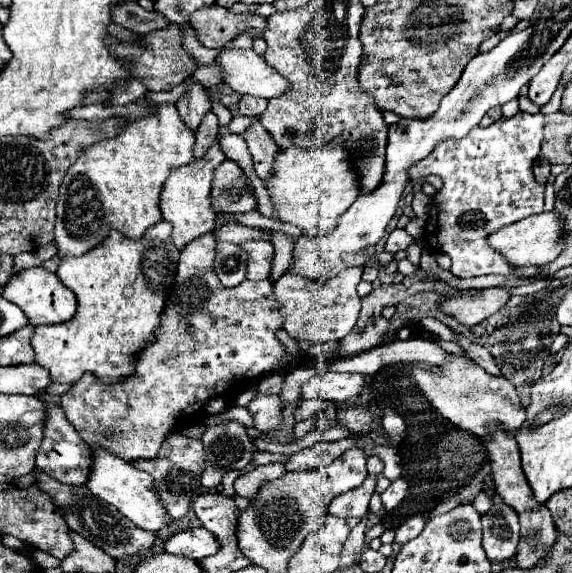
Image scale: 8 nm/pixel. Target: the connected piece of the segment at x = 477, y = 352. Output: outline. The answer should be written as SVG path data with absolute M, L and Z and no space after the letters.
M455 332L455 342L465 350L465 354L467 354L473 362L477 362L477 364L479 364L481 368L485 368L489 374L501 374L499 368L497 368L497 364L495 364L495 360L493 360L493 356L491 356L483 346L471 342L465 334L457 334L457 332Z

